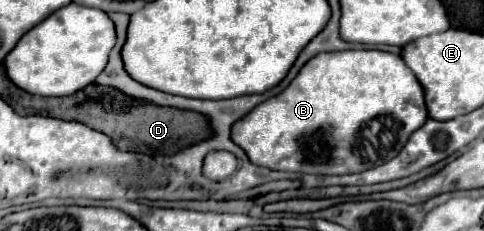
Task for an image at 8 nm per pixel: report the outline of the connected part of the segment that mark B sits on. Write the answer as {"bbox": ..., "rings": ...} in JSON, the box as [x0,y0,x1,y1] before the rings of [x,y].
{"bbox":[231,51,425,175],"rings":[[[333,51],[311,57],[287,89],[235,121],[231,137],[247,153],[251,163],[259,167],[313,175],[345,175],[365,171],[395,157],[409,135],[425,121],[423,87],[399,55],[383,51]]]}

